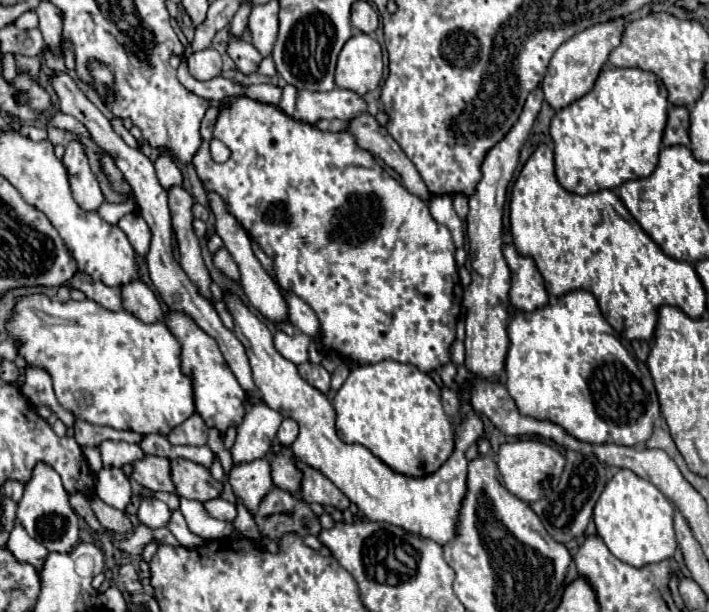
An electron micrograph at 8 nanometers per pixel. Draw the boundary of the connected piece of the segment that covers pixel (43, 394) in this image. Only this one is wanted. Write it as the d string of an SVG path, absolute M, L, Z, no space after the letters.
M27 367L27 373L25 373L27 381L23 385L23 395L33 403L33 405L41 405L45 403L67 427L73 425L73 415L63 409L57 399L55 399L55 393L53 393L53 381L51 381L51 375L41 369L41 367Z

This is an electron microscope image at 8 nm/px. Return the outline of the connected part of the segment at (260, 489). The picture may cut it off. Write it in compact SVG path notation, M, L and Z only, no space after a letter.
M267 459L233 465L229 473L229 483L233 487L235 497L243 503L243 507L255 515L263 497L271 491L271 467Z

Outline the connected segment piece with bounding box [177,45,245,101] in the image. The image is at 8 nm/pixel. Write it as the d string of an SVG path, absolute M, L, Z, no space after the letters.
M187 45L187 51L183 55L183 61L177 69L177 75L179 75L179 81L185 89L189 89L191 93L203 97L205 101L223 101L225 97L229 95L243 95L245 93L245 87L237 85L235 81L229 81L229 79L223 79L223 77L215 77L211 81L197 81L195 77L191 77L191 73L187 71L187 63L185 59L191 55L191 49Z

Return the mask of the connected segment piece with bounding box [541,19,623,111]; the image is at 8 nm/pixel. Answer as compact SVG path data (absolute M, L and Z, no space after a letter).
M623 19L609 21L609 23L603 23L603 25L593 25L591 29L585 29L581 33L577 33L575 37L571 37L569 41L565 41L555 51L555 55L549 63L547 75L541 83L545 101L555 111L571 105L573 101L581 99L583 95L587 95L593 89L593 85L595 85L595 81L601 73L601 67L607 61L609 51L615 49L615 45L619 45L619 41L621 41L621 31L623 31Z

